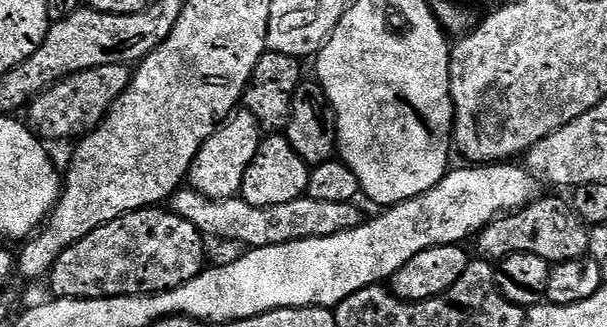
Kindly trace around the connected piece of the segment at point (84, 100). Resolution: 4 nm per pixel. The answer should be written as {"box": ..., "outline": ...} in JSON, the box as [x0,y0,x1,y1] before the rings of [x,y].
{"box":[29,67,132,139],"outline":[[[98,67],[71,75],[38,95],[29,108],[29,123],[40,136],[48,135],[51,139],[67,139],[70,135],[82,137],[90,135],[96,127],[103,124],[109,112],[122,100],[132,83],[132,76],[127,76],[128,68]]]}

